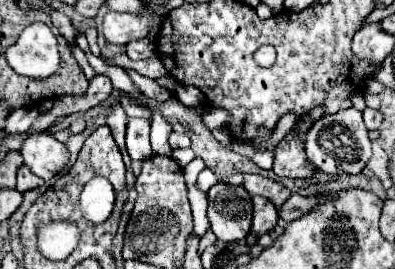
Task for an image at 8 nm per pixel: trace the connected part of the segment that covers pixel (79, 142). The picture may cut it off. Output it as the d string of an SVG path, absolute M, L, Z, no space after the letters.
M78 133L78 135L70 135L70 139L68 139L68 143L66 143L66 147L70 149L70 153L72 153L72 161L78 157L78 153L80 153L80 149L82 149L82 145L84 145L84 139L88 137L90 133Z

